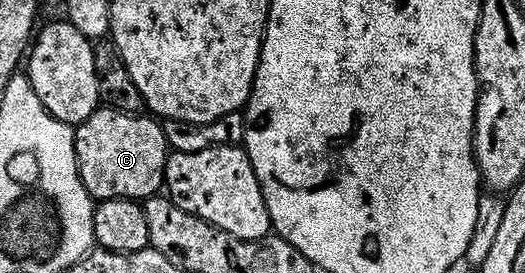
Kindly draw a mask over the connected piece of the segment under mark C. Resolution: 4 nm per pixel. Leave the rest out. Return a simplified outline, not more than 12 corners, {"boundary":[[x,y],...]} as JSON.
{"boundary":[[102,106],[77,125],[95,201],[163,191],[166,129]]}

